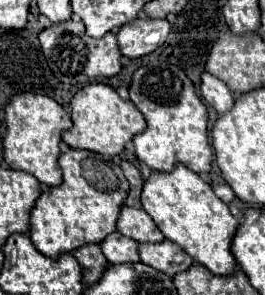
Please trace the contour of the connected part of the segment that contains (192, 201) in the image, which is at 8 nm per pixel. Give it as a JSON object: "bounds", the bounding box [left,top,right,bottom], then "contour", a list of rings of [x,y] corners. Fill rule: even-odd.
{"bounds":[141,164,239,276],"contour":[[[175,164],[171,172],[151,172],[143,182],[141,206],[155,220],[163,236],[187,250],[195,262],[221,276],[235,270],[237,264],[229,246],[239,220],[229,212],[229,206],[213,194],[211,186],[199,174],[183,168],[183,164]]]}

